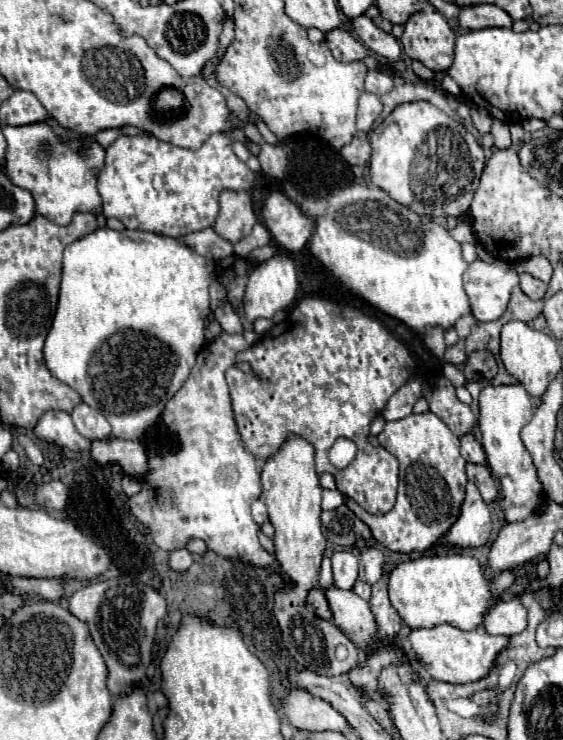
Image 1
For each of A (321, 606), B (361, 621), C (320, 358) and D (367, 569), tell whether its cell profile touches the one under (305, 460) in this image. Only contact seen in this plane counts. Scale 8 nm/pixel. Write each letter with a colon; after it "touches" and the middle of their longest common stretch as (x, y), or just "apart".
A: touches (311, 610)
B: touches (346, 635)
C: touches (305, 440)
D: apart

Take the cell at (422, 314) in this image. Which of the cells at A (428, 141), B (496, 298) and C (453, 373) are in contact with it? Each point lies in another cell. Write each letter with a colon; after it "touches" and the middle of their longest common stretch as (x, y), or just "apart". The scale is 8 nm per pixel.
A: touches (407, 206)
B: touches (465, 291)
C: apart

